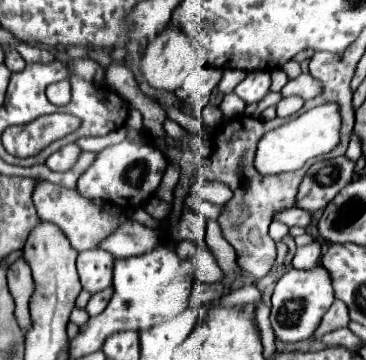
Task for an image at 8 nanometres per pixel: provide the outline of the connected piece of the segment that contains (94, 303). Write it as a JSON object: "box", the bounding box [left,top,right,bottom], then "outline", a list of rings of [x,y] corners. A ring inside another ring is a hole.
{"box":[86,286,112,316],"outline":[[[108,286],[104,292],[92,294],[92,298],[90,298],[88,306],[86,306],[86,312],[88,312],[90,316],[96,316],[96,314],[100,314],[100,312],[106,308],[106,304],[110,302],[110,298],[112,298],[112,286]]]}

